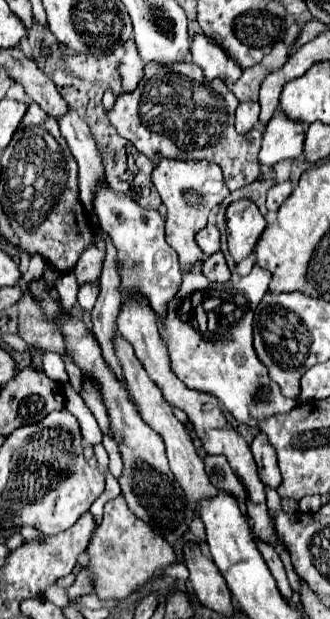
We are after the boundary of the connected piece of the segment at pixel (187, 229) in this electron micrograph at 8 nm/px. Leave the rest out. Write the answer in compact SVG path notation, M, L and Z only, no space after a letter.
M164 158L152 171L152 183L156 185L162 203L166 205L166 241L176 249L180 263L190 267L196 261L204 259L204 253L194 241L194 233L202 229L208 221L210 209L222 203L230 193L222 179L222 169L216 163L206 160L178 160Z

